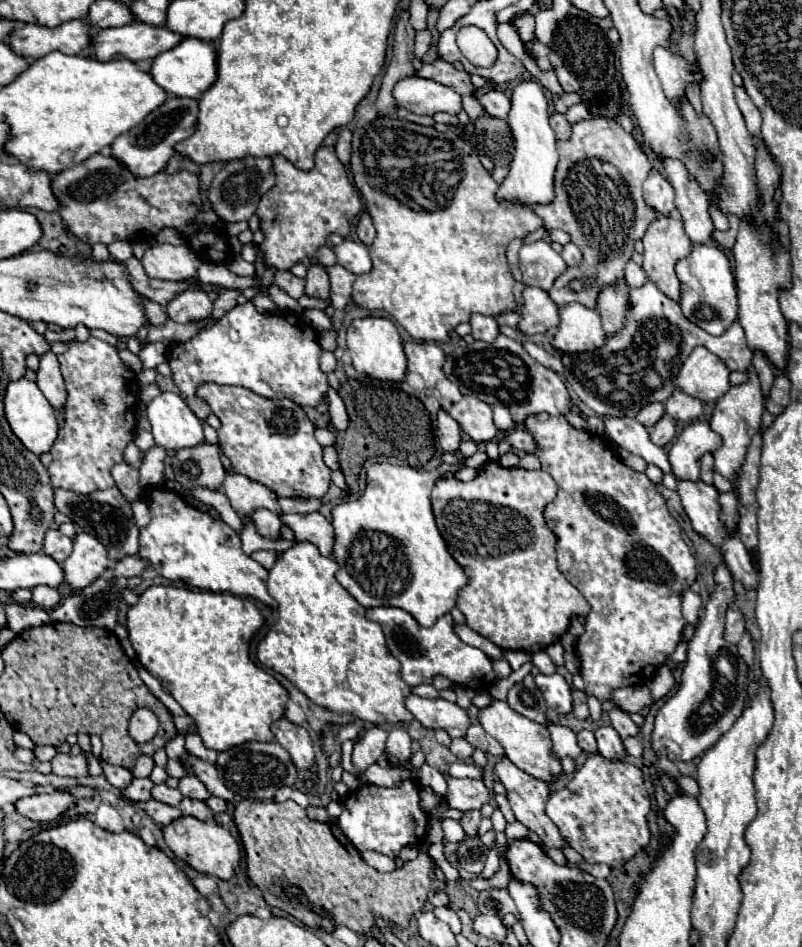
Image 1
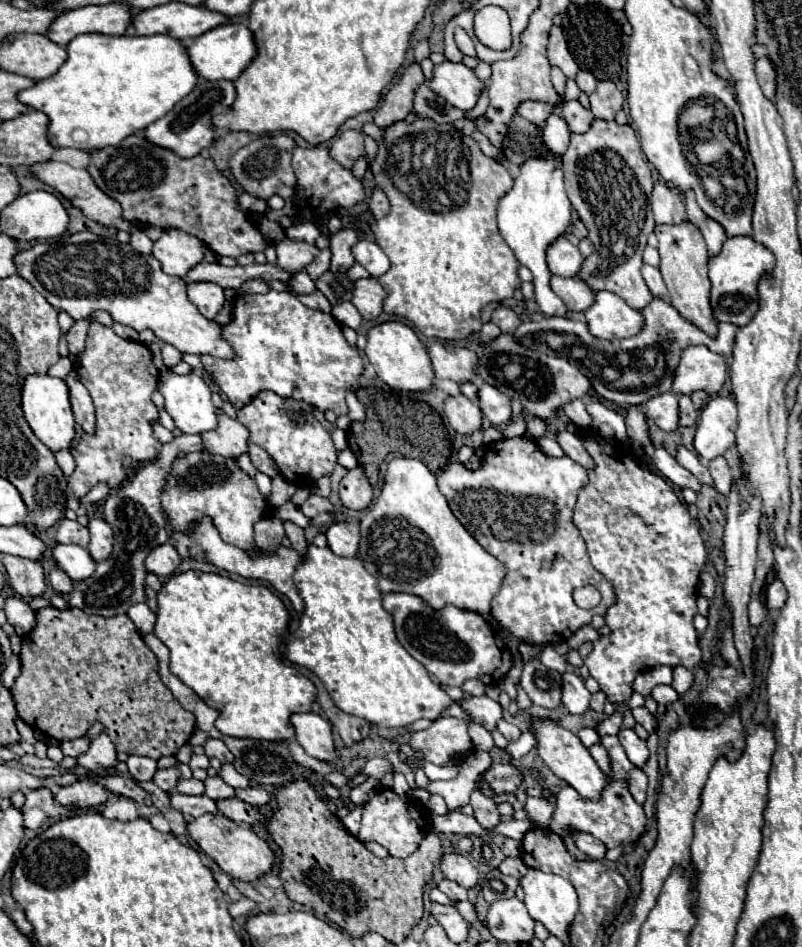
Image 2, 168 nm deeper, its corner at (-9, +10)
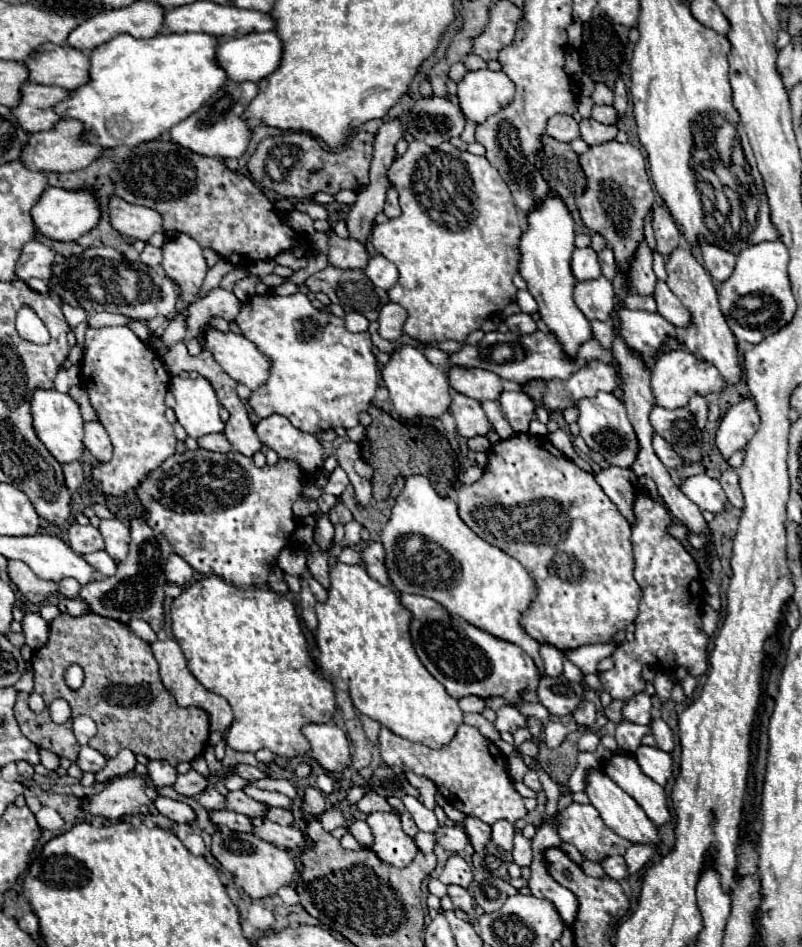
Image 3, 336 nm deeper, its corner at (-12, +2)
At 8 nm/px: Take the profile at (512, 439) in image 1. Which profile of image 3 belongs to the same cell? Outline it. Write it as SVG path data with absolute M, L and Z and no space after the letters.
M610 466L606 470L594 472L594 478L602 486L606 496L622 512L622 516L628 522L632 522L632 518L634 518L632 516L632 500L634 500L634 492L636 492L636 484L638 484L638 478L634 476L634 472L630 472L626 468Z

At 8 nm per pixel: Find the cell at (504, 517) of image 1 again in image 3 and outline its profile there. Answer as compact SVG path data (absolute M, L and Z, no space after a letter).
M516 434L516 436L508 438L508 440L500 440L498 444L494 444L488 450L488 466L484 468L484 476L478 482L470 484L470 486L462 484L458 488L458 514L460 514L462 522L472 532L476 532L482 540L486 540L488 544L500 548L508 556L516 558L528 570L532 580L536 582L536 598L522 612L520 626L526 630L526 634L530 634L540 644L550 644L550 646L554 646L554 648L558 648L562 652L578 648L578 646L586 646L586 644L606 644L606 642L610 642L610 638L618 630L624 630L628 624L634 622L634 616L638 614L638 598L642 596L642 590L638 590L638 584L632 578L634 558L632 558L632 544L630 544L630 524L618 512L618 508L614 508L612 500L602 492L602 488L598 488L598 484L594 484L594 476L590 476L588 472L580 470L570 458L566 458L560 450L556 450L546 436Z

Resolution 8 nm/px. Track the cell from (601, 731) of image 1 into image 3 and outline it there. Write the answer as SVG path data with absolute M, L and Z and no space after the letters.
M640 746L634 752L634 758L636 758L636 762L640 764L640 768L642 768L642 772L646 776L650 776L660 786L666 784L666 780L672 774L672 758L670 758L670 754L658 750L658 748L652 748L652 746Z

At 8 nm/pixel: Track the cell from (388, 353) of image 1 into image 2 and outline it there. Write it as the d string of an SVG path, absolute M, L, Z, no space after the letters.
M385 322L379 326L373 326L367 332L367 346L365 354L369 362L373 364L377 376L393 390L405 390L405 392L425 392L431 388L435 372L429 358L427 348L421 344L413 328L401 324L401 322Z

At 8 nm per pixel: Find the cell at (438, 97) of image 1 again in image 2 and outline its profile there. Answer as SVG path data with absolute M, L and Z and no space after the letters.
M443 62L435 66L433 80L427 84L433 92L443 96L459 110L475 108L481 92L485 90L485 82L479 80L471 68L455 62Z

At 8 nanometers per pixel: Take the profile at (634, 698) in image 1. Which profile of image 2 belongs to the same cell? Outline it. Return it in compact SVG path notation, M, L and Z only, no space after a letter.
M655 686L651 696L659 702L659 704L667 704L667 702L675 702L679 698L679 694L671 688L671 686Z

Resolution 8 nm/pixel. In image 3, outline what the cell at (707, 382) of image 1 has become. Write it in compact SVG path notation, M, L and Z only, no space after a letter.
M674 350L674 352L664 352L652 370L652 392L656 398L658 406L664 408L680 408L688 404L688 398L694 394L698 396L708 396L712 392L722 392L724 390L724 378L720 372L706 360L696 358L690 350Z

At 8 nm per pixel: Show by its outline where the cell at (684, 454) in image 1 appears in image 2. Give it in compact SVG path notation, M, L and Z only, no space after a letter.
M717 396L701 410L695 434L695 450L703 460L713 460L735 446L737 404Z

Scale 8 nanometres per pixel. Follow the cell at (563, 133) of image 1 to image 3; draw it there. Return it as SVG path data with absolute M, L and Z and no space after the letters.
M582 118L582 122L580 122L580 138L590 146L602 144L606 140L614 140L616 132L618 132L616 126L604 126L604 124L596 122L594 118Z

